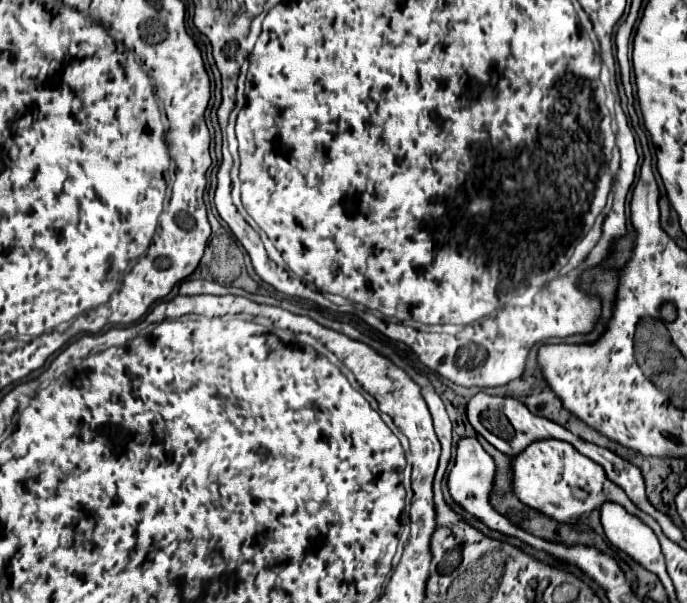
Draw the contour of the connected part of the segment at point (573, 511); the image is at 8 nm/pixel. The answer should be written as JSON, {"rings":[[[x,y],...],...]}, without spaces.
{"rings":[[[542,439],[530,443],[522,453],[518,453],[518,457],[512,457],[510,469],[514,497],[518,497],[526,507],[558,523],[576,525],[608,501],[620,503],[626,511],[638,511],[638,507],[626,497],[626,493],[618,485],[610,483],[598,463],[578,453],[572,445],[568,447],[568,455],[564,455],[564,441],[558,439]]]}

